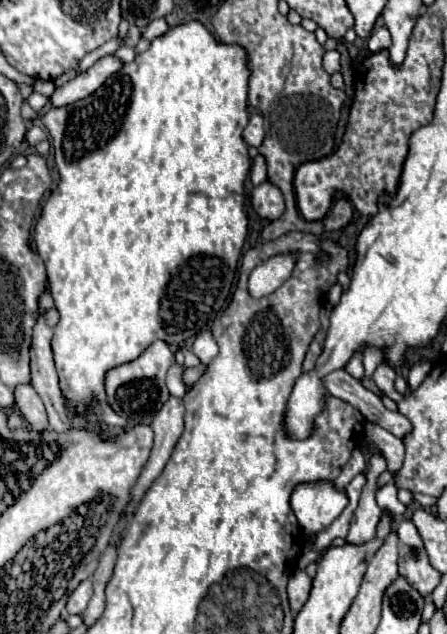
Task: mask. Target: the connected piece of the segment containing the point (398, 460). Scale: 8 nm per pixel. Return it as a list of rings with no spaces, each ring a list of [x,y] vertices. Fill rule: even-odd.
[[[367,422],[367,424],[365,424],[365,440],[367,440],[367,442],[373,440],[373,444],[375,444],[377,450],[383,454],[383,458],[385,458],[385,462],[387,462],[387,468],[389,468],[391,472],[397,472],[397,470],[403,466],[405,446],[403,446],[401,439],[393,436],[391,432],[383,430],[381,426],[373,426],[373,430],[371,430],[371,424]]]

